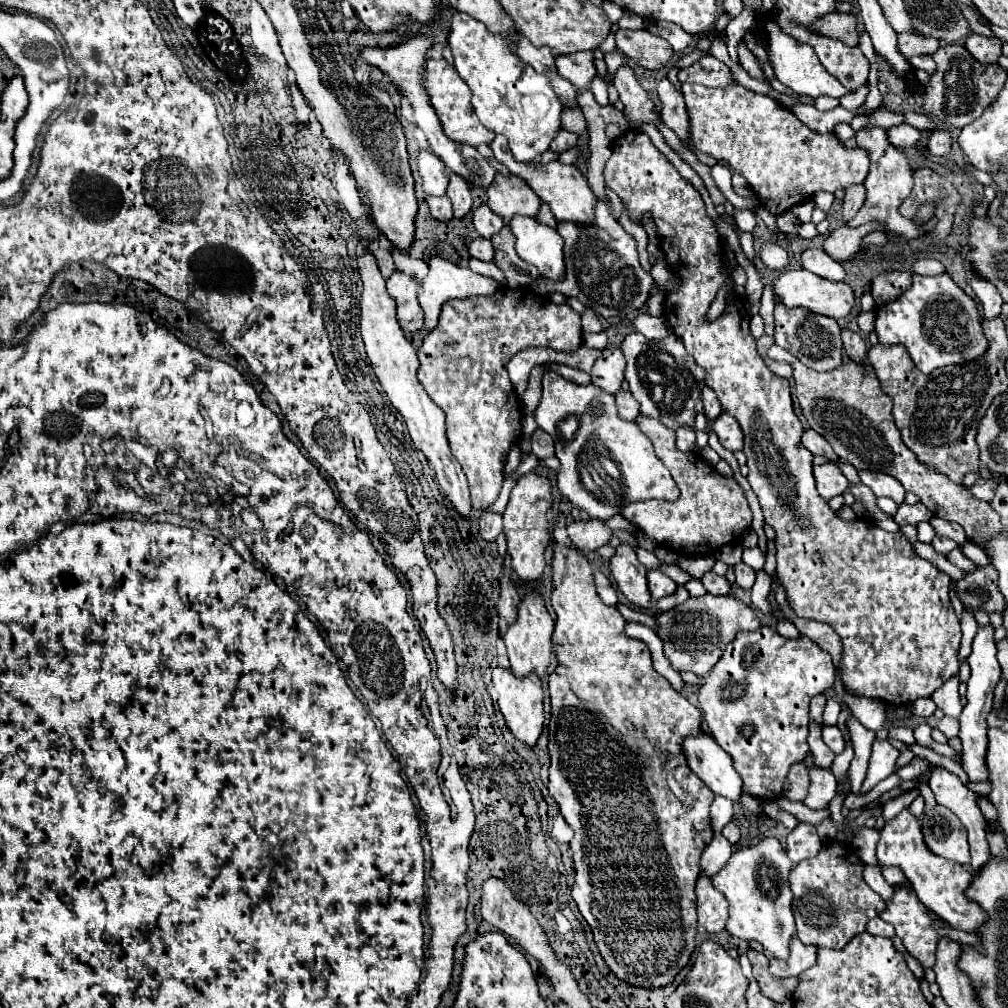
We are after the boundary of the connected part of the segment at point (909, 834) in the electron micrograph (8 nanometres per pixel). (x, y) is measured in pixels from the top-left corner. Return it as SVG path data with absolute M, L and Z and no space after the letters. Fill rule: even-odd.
M905 808L899 812L893 820L885 824L881 830L881 838L877 842L877 862L881 866L899 866L905 876L909 878L911 886L915 888L919 900L935 912L939 918L943 918L947 924L965 930L965 932L979 932L979 928L987 922L987 912L973 900L965 896L967 888L973 882L973 872L969 872L965 866L957 862L949 862L943 858L937 858L935 854L929 854L929 848L923 842L923 832L919 820Z

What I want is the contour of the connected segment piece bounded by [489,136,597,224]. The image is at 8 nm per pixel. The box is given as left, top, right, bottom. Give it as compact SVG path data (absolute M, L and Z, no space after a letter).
M495 136L495 140L489 144L493 150L495 160L499 160L501 164L505 164L513 174L521 176L531 188L533 192L551 206L551 212L555 216L557 222L579 222L579 224L593 224L595 220L595 204L597 198L591 192L587 178L573 166L573 164L561 164L557 160L537 168L535 164L519 164L513 160L511 154L507 154L507 138L505 136Z

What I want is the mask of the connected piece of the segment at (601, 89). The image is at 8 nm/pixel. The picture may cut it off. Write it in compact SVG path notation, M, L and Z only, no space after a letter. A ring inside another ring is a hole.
M597 74L597 78L593 78L593 88L591 88L591 92L595 94L595 100L601 104L601 106L605 106L609 100L607 100L607 78L603 78L603 76L599 76Z

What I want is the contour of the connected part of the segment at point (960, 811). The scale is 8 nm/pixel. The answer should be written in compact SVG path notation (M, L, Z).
M935 768L931 772L929 786L937 798L937 804L951 808L967 828L971 844L971 868L979 872L989 862L991 852L985 840L985 818L979 810L977 794L945 768Z

